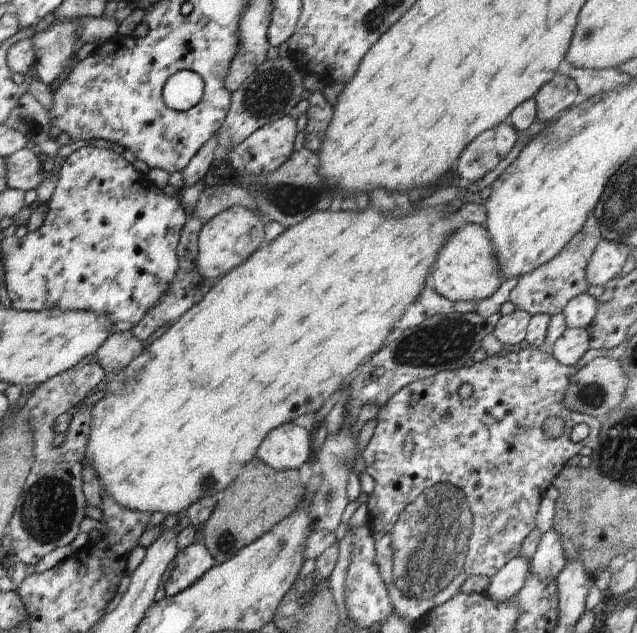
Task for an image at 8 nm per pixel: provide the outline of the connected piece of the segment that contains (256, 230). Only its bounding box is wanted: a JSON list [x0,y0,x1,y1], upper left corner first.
[194,205,265,279]

